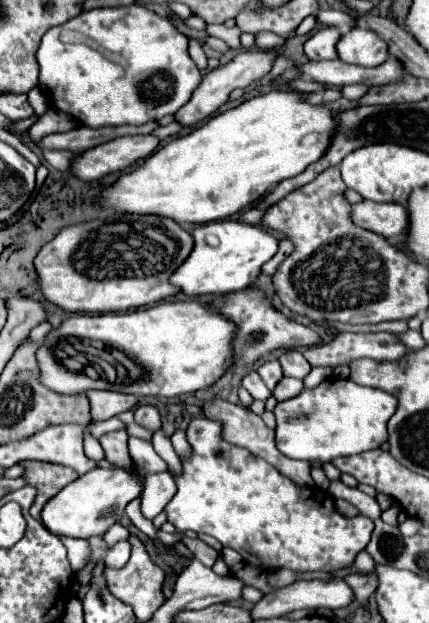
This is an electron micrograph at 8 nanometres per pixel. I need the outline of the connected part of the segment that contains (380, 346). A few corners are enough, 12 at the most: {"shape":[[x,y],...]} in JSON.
{"shape":[[341,332],[303,348],[311,366],[355,358],[399,360],[407,346],[389,332]]}

